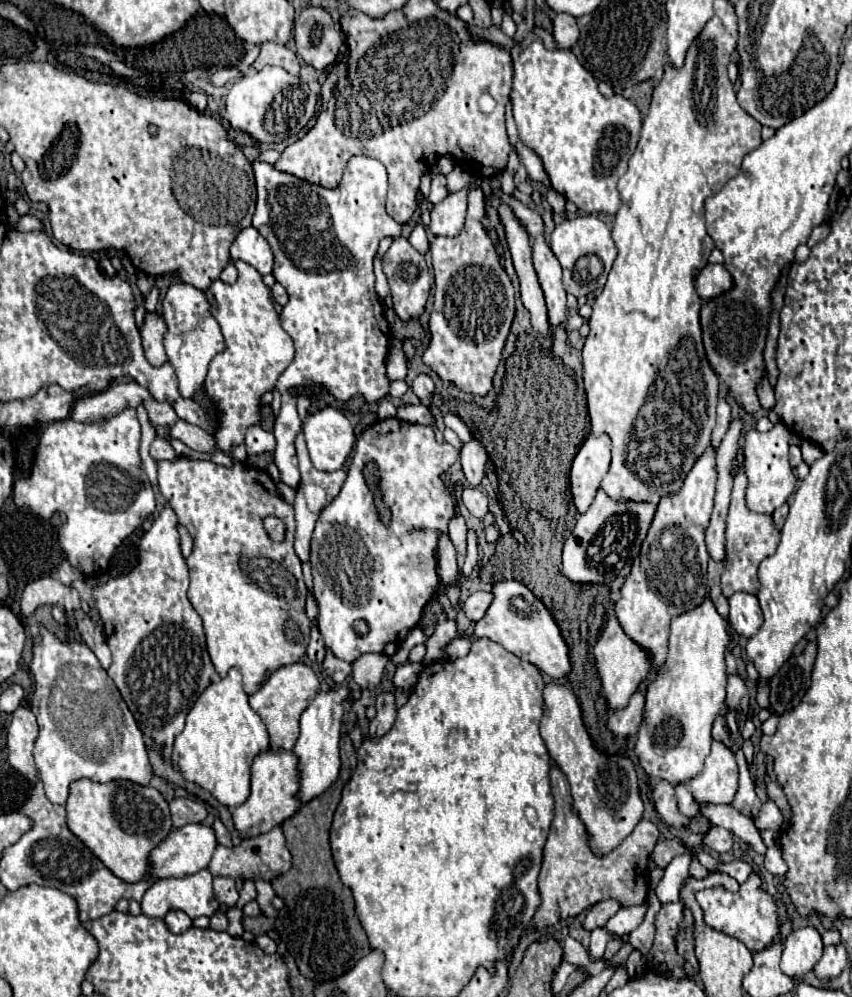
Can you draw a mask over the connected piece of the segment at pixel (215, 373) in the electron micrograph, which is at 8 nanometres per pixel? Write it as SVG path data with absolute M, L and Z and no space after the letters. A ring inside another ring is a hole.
M244 261L234 263L238 263L240 273L234 285L226 285L222 281L212 283L216 297L212 313L220 323L226 349L212 359L204 381L206 391L214 397L220 411L214 437L218 449L224 453L230 453L232 445L240 445L244 441L246 429L258 421L260 395L274 389L276 379L294 357L292 339L278 321L278 313L270 299L270 289L264 285L262 275Z

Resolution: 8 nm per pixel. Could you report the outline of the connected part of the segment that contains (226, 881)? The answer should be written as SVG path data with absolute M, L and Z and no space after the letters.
M214 877L214 895L218 899L218 903L226 903L226 905L236 905L238 901L238 891L234 887L234 879L230 877Z

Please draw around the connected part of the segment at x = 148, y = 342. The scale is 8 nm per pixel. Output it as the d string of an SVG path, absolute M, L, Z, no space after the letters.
M150 313L144 319L144 327L140 331L142 335L142 347L146 353L146 359L150 365L164 365L166 363L166 351L164 351L164 333L166 333L166 325L162 321L160 315Z

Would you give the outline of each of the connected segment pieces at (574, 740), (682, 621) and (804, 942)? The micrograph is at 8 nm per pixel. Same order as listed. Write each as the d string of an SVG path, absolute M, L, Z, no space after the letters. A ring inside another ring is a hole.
M552 681L544 685L544 717L540 721L540 735L546 741L548 753L554 763L568 777L568 783L572 787L574 809L584 821L592 853L596 853L598 857L610 853L632 833L632 829L642 819L644 805L638 793L634 763L628 757L608 757L596 751L582 723L582 713L576 695L564 683Z
M710 597L704 599L704 603L698 605L696 609L672 619L668 659L664 667L658 671L656 679L648 685L646 707L638 729L636 749L634 749L640 767L648 773L648 777L664 779L670 785L678 785L700 775L700 769L704 769L704 759L710 753L710 743L712 743L712 735L710 735L712 723L720 715L726 697L726 663L724 663L726 645L728 645L726 619L718 615Z
M804 927L792 931L782 941L782 959L780 969L792 979L804 977L822 957L822 939L814 927Z

